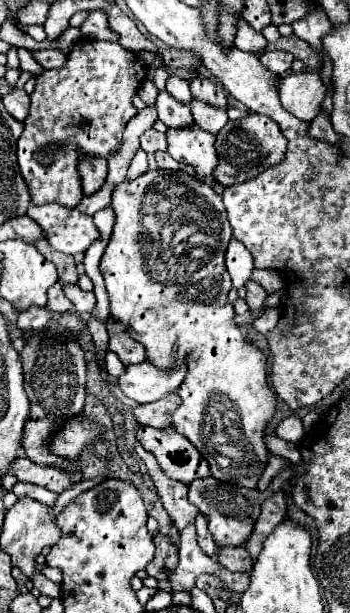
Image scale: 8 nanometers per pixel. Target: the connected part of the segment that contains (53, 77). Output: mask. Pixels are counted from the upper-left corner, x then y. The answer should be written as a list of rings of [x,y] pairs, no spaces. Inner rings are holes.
[[[82,37],[70,47],[66,55],[66,65],[62,69],[44,71],[36,79],[34,93],[30,95],[30,115],[24,121],[24,131],[18,139],[18,165],[24,181],[28,183],[32,203],[60,203],[66,207],[76,207],[80,203],[84,193],[78,175],[78,163],[84,157],[108,159],[120,149],[122,133],[128,121],[138,113],[132,105],[132,97],[144,83],[146,71],[148,67],[142,63],[142,59],[136,53],[124,49],[120,43]]]

